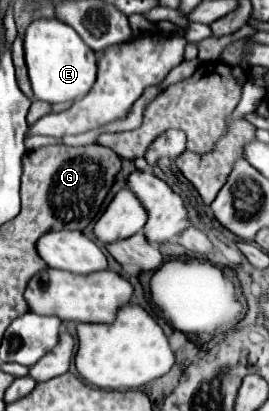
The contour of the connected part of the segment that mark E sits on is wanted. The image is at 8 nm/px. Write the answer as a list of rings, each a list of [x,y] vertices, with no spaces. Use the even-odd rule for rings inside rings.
[[[38,19],[30,23],[24,37],[24,55],[34,95],[48,103],[74,103],[90,93],[96,83],[96,55],[78,33],[58,19]]]

